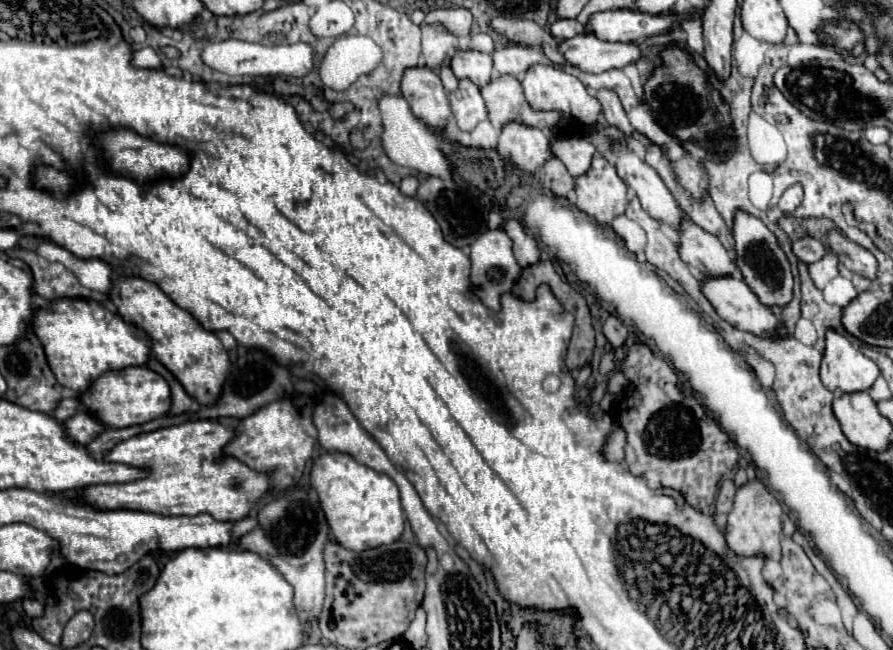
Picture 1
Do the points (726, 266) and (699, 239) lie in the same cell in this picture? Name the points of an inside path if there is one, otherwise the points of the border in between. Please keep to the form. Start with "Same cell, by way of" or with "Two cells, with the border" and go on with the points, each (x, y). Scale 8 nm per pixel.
Same cell, by way of (712, 251)

